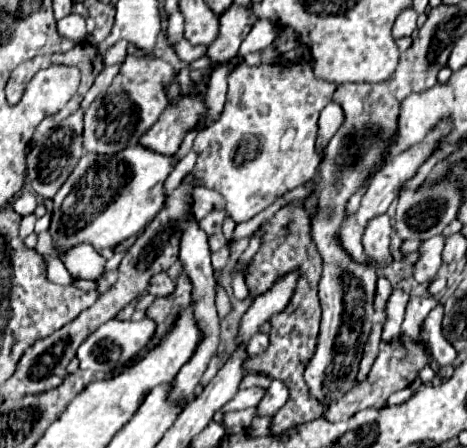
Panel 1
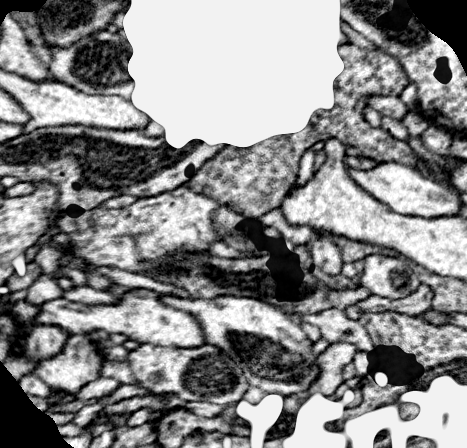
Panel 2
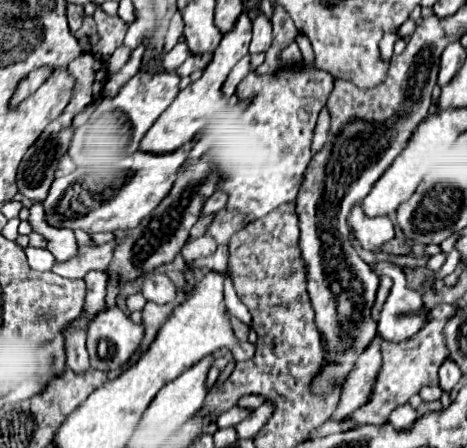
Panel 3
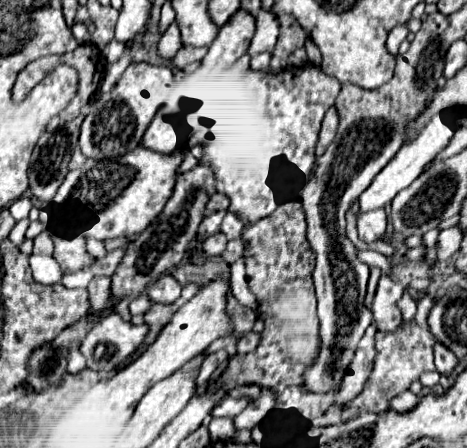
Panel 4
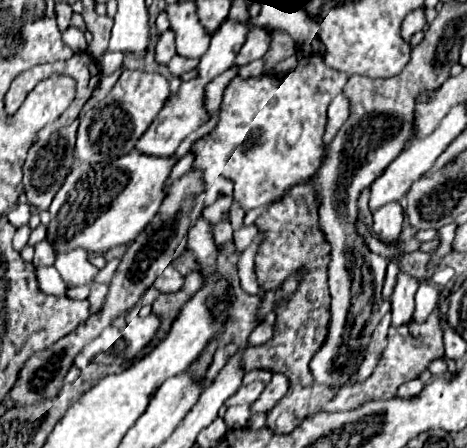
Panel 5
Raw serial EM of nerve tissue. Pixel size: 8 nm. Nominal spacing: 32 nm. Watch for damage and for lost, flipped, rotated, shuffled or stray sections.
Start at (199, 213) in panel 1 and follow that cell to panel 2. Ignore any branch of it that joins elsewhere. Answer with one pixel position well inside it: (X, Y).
(224, 249)

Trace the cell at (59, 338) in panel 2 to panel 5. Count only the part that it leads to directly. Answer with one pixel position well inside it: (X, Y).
(213, 11)

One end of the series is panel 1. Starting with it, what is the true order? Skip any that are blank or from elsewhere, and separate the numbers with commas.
1, 5, 4, 3, 2

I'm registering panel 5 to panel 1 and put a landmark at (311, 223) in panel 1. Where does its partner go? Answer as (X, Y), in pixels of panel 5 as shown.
(322, 211)

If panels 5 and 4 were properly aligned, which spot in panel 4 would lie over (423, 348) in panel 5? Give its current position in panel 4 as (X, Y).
(412, 357)

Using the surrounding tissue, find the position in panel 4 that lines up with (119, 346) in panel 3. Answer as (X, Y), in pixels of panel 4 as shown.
(116, 348)

